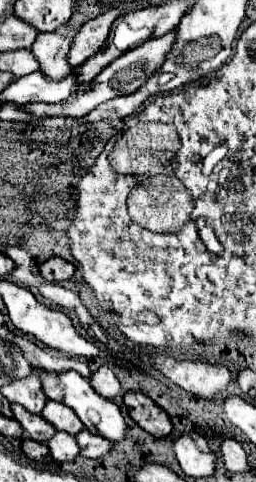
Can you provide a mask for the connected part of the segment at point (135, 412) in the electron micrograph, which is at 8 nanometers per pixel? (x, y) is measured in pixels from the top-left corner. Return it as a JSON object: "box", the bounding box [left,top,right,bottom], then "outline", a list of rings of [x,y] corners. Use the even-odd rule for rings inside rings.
{"box":[124,391,172,437],"outline":[[[138,391],[124,393],[124,405],[136,425],[154,437],[166,437],[172,431],[170,417],[150,397]]]}

